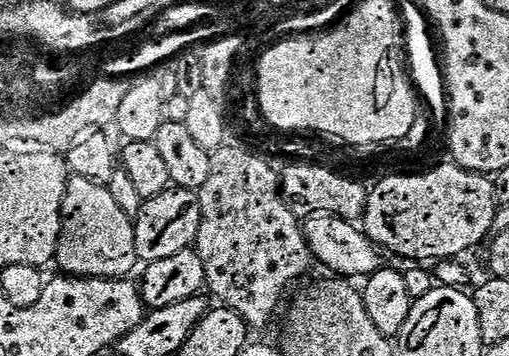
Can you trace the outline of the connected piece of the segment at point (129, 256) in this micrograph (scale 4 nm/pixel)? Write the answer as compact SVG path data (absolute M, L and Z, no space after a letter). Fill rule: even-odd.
M74 176L66 185L66 201L62 207L64 231L58 245L57 263L62 263L72 276L104 276L126 278L139 263L134 237L134 220L126 216L104 184L95 184L83 176Z

